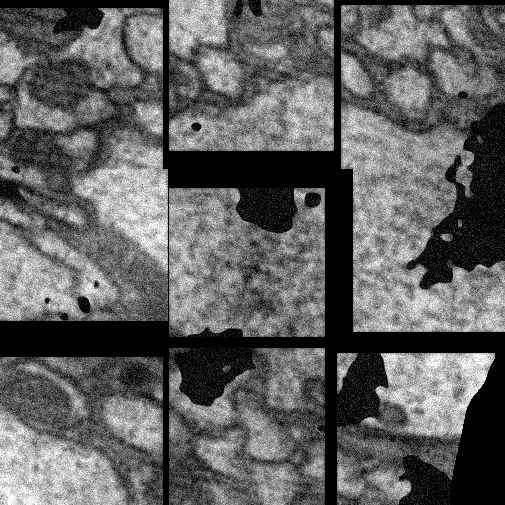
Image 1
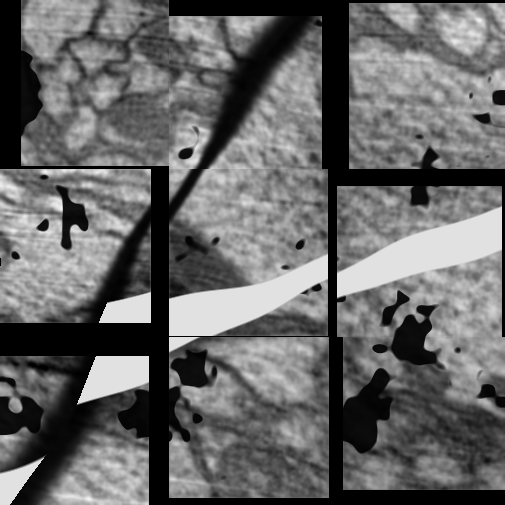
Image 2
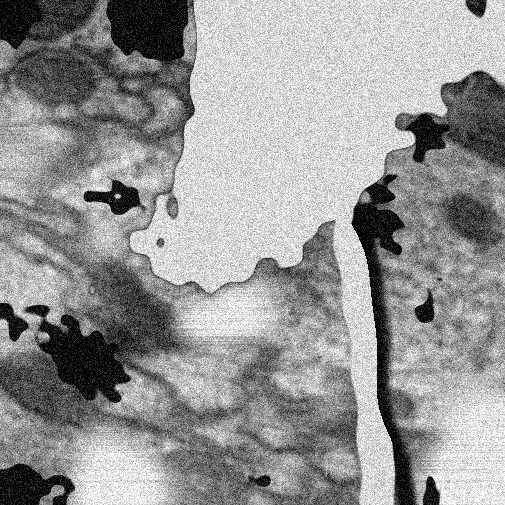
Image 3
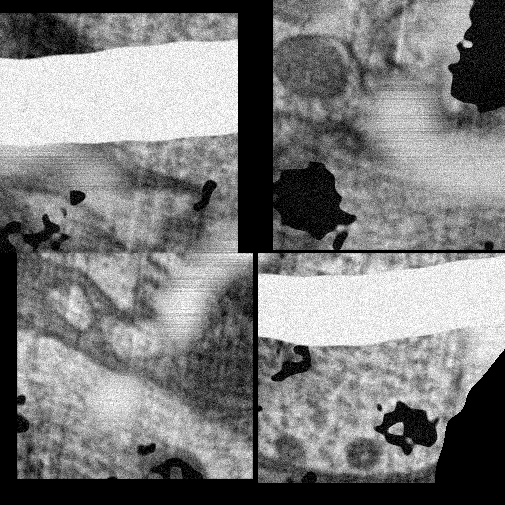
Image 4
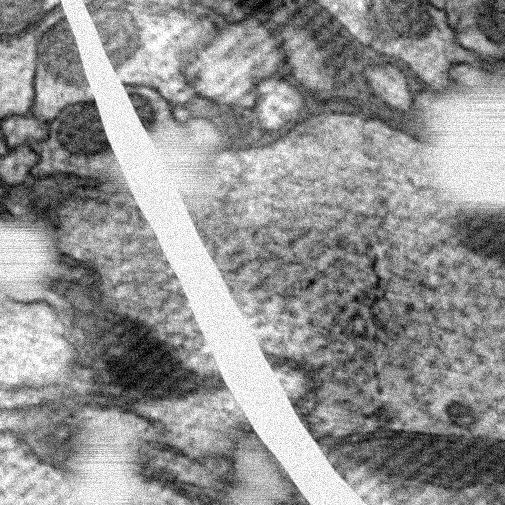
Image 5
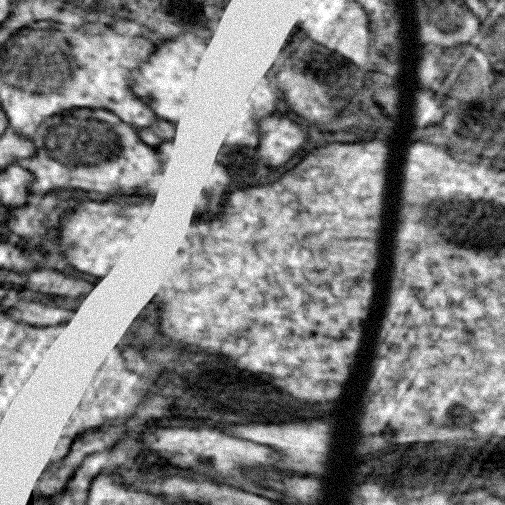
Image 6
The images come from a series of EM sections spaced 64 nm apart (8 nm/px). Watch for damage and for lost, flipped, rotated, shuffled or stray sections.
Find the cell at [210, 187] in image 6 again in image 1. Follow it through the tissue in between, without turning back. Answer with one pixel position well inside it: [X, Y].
[154, 116]

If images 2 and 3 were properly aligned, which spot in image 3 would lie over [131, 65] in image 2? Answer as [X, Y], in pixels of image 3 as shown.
[12, 98]

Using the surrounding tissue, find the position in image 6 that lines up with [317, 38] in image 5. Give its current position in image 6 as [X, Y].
[318, 74]

